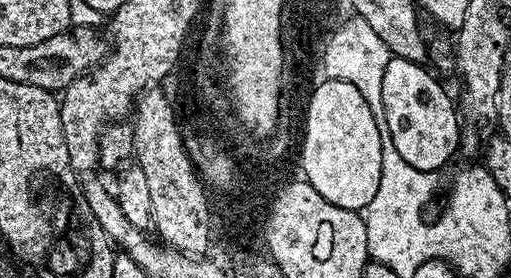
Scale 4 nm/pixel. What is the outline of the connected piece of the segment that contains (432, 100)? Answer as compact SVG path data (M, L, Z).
M393 58L388 61L386 75L382 78L383 127L388 131L390 138L394 142L394 150L398 150L398 154L407 164L425 170L440 170L440 167L452 155L457 155L460 147L462 120L458 115L457 105L455 108L448 101L447 90L424 67L423 63L415 64L409 60L399 58Z

